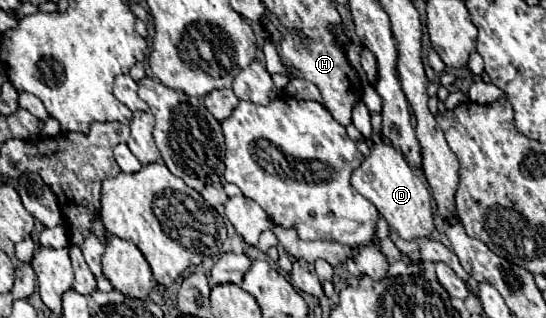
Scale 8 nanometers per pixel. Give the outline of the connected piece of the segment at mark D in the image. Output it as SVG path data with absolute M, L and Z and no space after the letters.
M383 141L371 143L369 157L365 157L351 175L351 185L377 207L377 211L401 239L411 241L417 237L427 237L435 229L427 181L421 173L415 173L411 167L407 167L407 161L395 147Z

